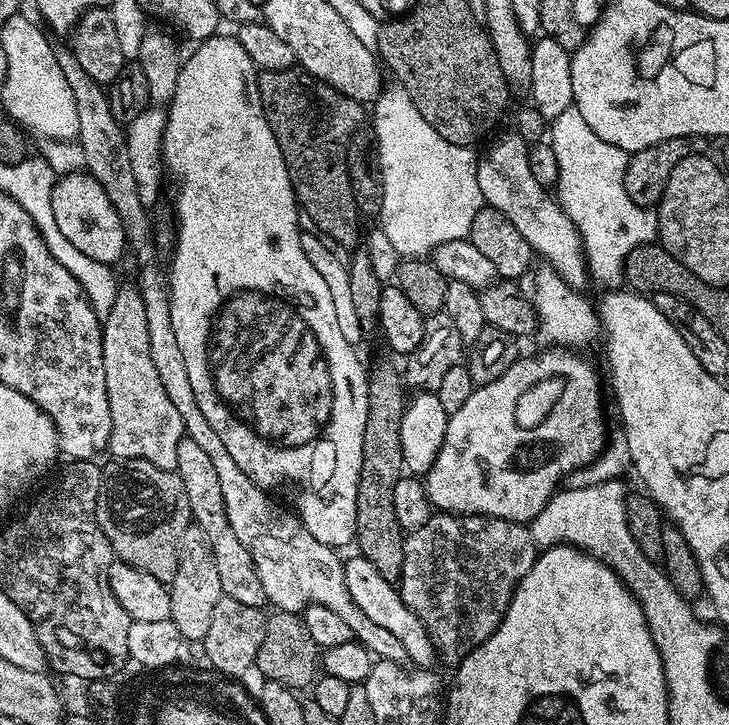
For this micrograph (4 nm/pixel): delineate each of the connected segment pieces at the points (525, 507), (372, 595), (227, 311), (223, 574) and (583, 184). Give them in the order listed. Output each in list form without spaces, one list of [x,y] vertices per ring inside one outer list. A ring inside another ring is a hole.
[[[559,346],[553,347],[550,351],[553,352],[540,352],[537,356],[517,358],[497,381],[490,382],[489,385],[473,387],[470,398],[466,398],[462,410],[454,410],[450,413],[446,434],[442,438],[442,446],[438,450],[438,458],[423,477],[424,488],[428,491],[428,500],[433,509],[465,516],[506,518],[510,522],[527,525],[540,513],[542,506],[546,506],[546,502],[558,490],[558,485],[565,476],[586,467],[603,451],[606,443],[604,400],[600,397],[600,380],[596,377],[595,370],[580,357],[583,355],[577,354],[575,351],[565,350]]]
[[[353,554],[352,557],[343,561],[346,587],[350,592],[351,598],[357,603],[358,609],[366,614],[367,618],[375,623],[376,626],[382,626],[383,629],[390,630],[391,634],[402,642],[403,649],[406,650],[408,660],[416,666],[428,666],[431,660],[434,660],[434,649],[432,639],[428,637],[428,631],[424,623],[402,602],[400,593],[393,581],[382,578],[378,570],[374,570],[374,562],[370,562],[365,556]]]
[[[232,34],[211,36],[209,40],[199,41],[193,48],[196,49],[189,56],[187,53],[186,59],[180,65],[178,86],[174,86],[174,94],[166,108],[168,121],[161,146],[163,163],[180,175],[180,197],[176,200],[176,212],[180,215],[180,237],[176,240],[176,257],[172,260],[172,282],[170,280],[168,288],[170,322],[173,323],[174,335],[178,340],[179,349],[182,350],[183,361],[186,362],[187,377],[190,378],[194,398],[197,399],[198,407],[207,421],[218,432],[218,437],[222,438],[227,453],[246,475],[261,485],[268,486],[275,476],[280,475],[293,480],[301,488],[300,497],[296,500],[297,506],[300,507],[296,507],[300,520],[320,542],[340,550],[343,544],[351,545],[356,534],[356,499],[358,478],[362,470],[362,434],[366,434],[368,413],[366,364],[364,368],[359,354],[356,353],[357,349],[350,342],[346,342],[342,329],[338,327],[338,318],[334,315],[334,302],[330,298],[326,281],[302,254],[302,213],[296,203],[296,192],[292,188],[282,150],[278,150],[274,130],[270,130],[270,122],[266,122],[266,114],[262,110],[256,64],[250,58],[250,54],[242,50],[242,46]]]
[[[187,438],[178,442],[176,470],[186,486],[186,498],[190,498],[190,510],[195,524],[206,534],[212,547],[212,553],[218,566],[218,578],[222,578],[224,595],[234,598],[238,602],[246,602],[246,606],[260,608],[265,603],[262,582],[255,572],[255,564],[250,554],[238,538],[227,521],[226,506],[220,490],[217,471],[210,462],[210,457],[198,444]]]
[[[573,106],[562,110],[558,118],[550,122],[550,143],[554,154],[558,158],[558,178],[554,185],[554,195],[560,201],[560,209],[570,218],[570,222],[576,227],[580,236],[580,243],[584,245],[584,258],[587,271],[600,284],[604,286],[616,286],[621,283],[624,274],[624,264],[628,261],[630,250],[634,250],[643,244],[651,244],[657,239],[656,212],[651,207],[643,204],[635,204],[626,194],[624,175],[628,165],[629,153],[624,152],[618,146],[610,146],[610,142],[602,142],[590,126],[586,126],[586,118],[578,114]]]

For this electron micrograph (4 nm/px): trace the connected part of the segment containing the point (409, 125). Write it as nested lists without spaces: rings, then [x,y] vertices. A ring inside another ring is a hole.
[[[385,87],[376,97],[376,113],[370,116],[371,131],[376,134],[381,182],[385,186],[396,184],[396,196],[388,190],[382,194],[378,227],[401,257],[424,258],[442,242],[465,239],[472,231],[478,210],[485,207],[482,190],[478,190],[478,156],[471,147],[446,142],[418,114],[406,90],[391,87]]]

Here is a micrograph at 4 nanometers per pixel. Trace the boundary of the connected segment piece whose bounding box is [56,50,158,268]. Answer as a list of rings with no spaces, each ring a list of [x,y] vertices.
[[[70,50],[57,51],[58,66],[62,66],[62,74],[66,74],[66,82],[70,82],[70,94],[74,94],[74,102],[78,111],[79,134],[77,143],[84,160],[85,171],[88,172],[110,198],[119,220],[123,225],[125,243],[134,252],[138,268],[148,268],[148,264],[158,262],[158,254],[152,240],[149,209],[140,202],[136,181],[131,169],[131,161],[126,148],[126,136],[123,127],[110,114],[109,100],[105,85],[94,82],[86,70],[78,63],[78,58]]]

